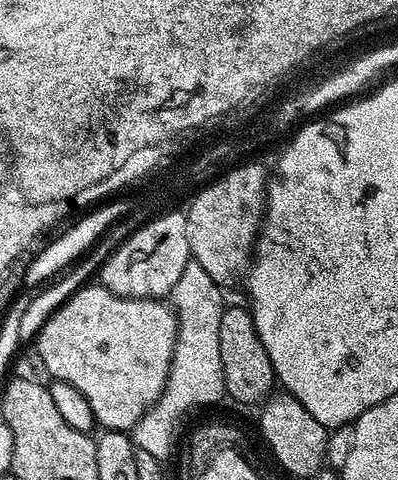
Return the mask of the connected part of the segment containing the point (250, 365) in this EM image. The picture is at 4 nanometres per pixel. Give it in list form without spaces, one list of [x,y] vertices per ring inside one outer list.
[[[225,306],[218,329],[218,341],[222,349],[222,377],[227,398],[237,399],[240,403],[263,404],[277,386],[276,374],[272,368],[270,353],[266,353],[266,345],[262,345],[254,329],[252,312],[247,306]]]

